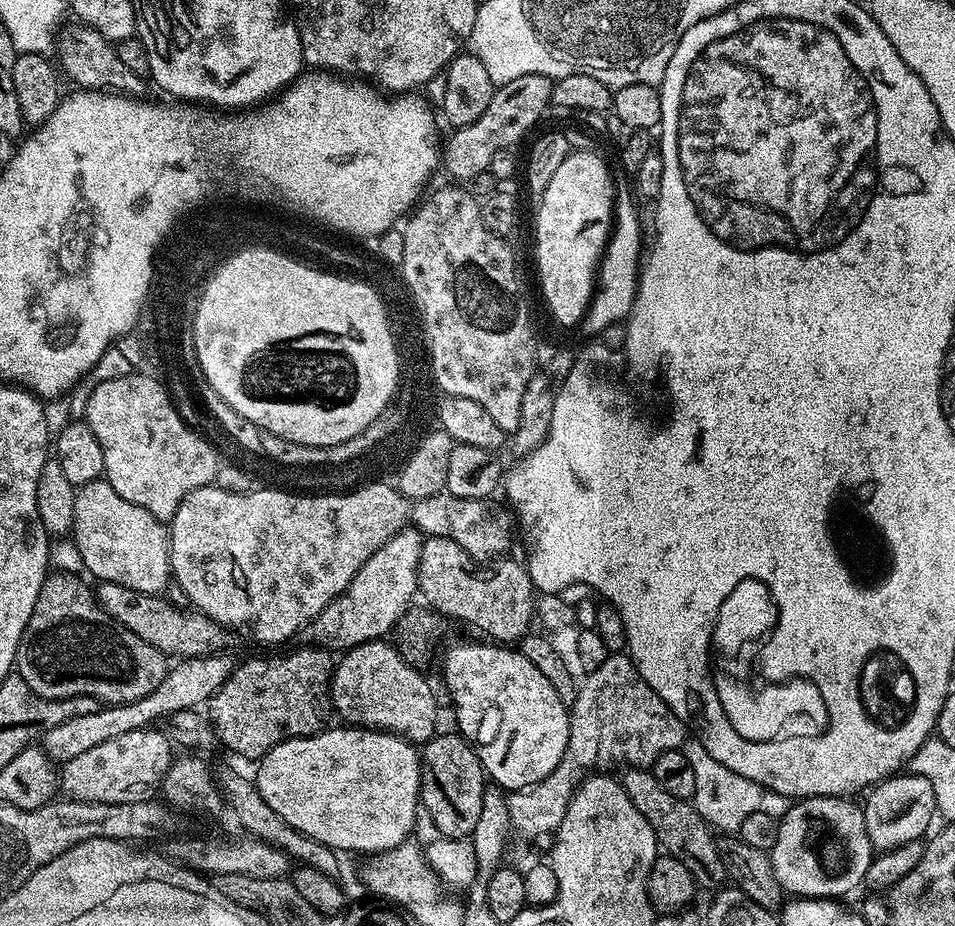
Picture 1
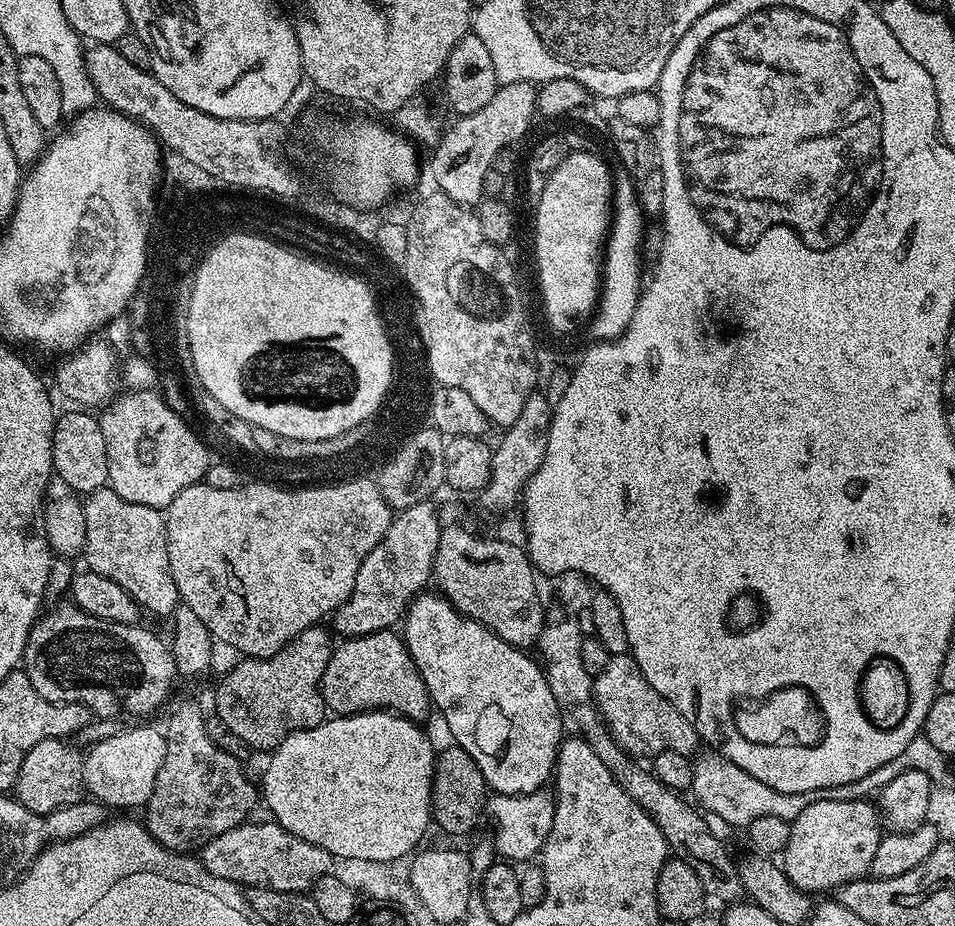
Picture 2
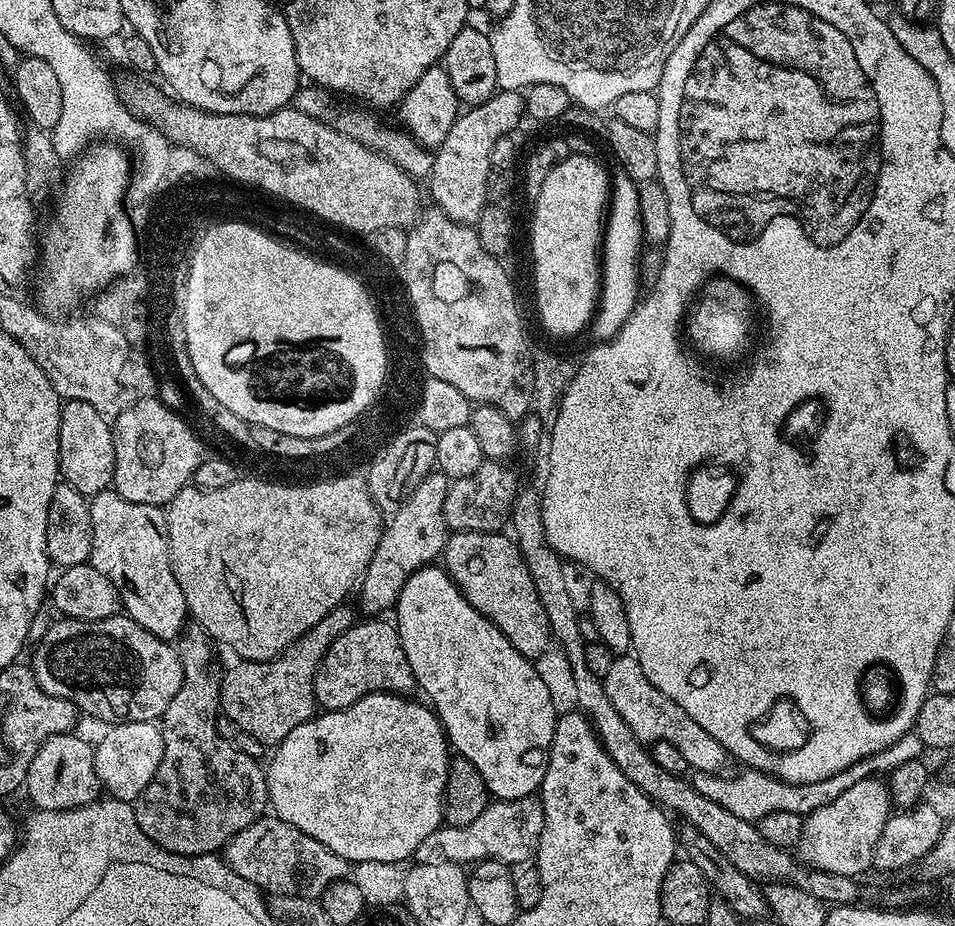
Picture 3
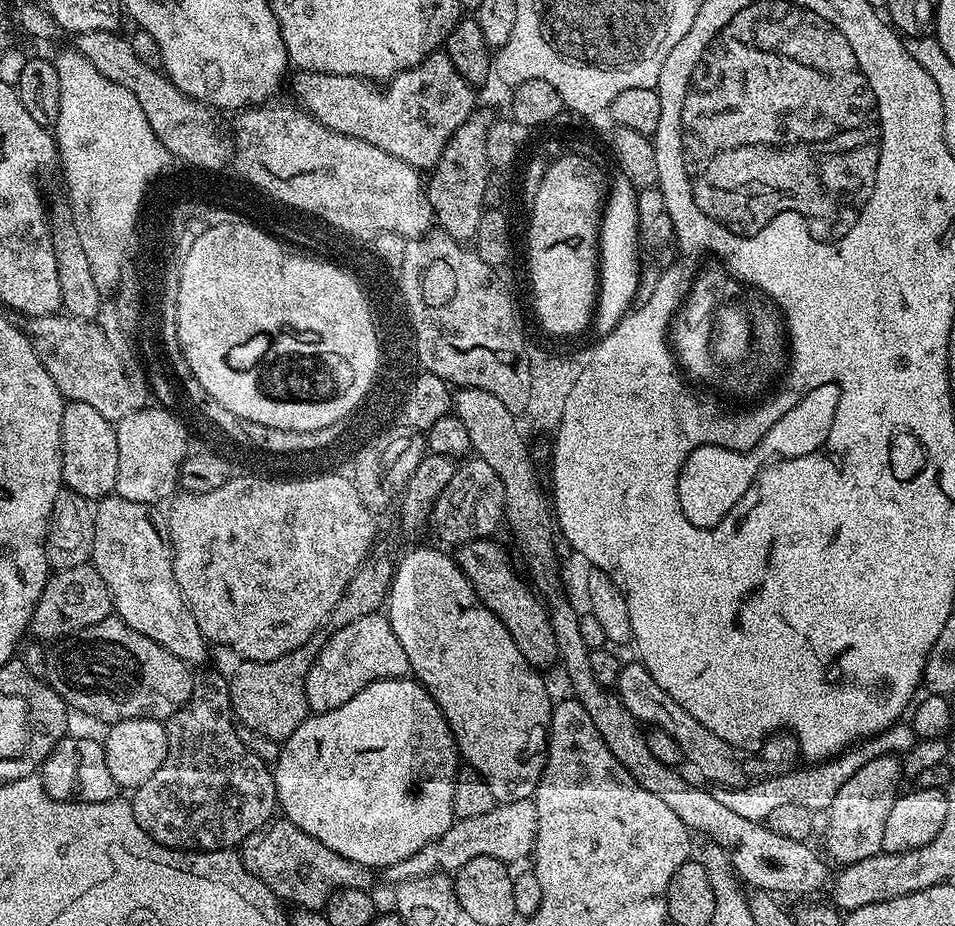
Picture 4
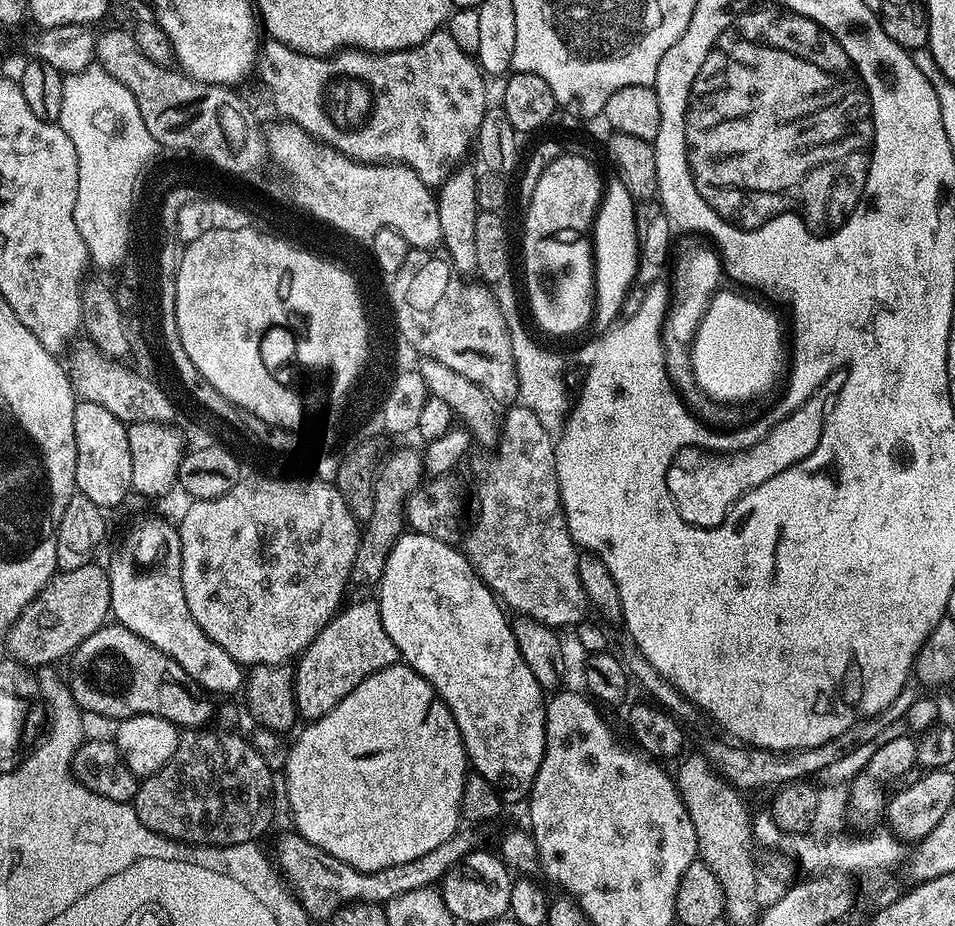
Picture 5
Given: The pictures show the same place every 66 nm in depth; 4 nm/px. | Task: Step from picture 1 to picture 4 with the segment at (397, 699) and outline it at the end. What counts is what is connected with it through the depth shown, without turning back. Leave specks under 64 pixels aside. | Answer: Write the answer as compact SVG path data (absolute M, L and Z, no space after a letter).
M380 612L366 614L366 618L358 618L358 622L350 622L350 626L336 628L333 633L333 636L329 635L325 639L320 653L316 655L316 661L304 676L306 702L313 713L329 712L350 702L350 698L354 698L354 694L358 694L358 690L362 690L368 684L379 680L398 680L409 675L406 650L402 650L402 642L398 642L398 634L394 634L387 615Z

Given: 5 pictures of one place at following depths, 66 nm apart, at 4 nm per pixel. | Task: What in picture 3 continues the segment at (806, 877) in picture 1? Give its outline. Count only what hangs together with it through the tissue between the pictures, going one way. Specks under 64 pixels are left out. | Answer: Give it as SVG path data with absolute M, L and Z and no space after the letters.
M883 779L863 780L850 786L850 790L842 790L834 802L804 817L804 829L798 845L799 859L817 872L859 877L859 872L872 868L874 846L878 846L882 826L886 826L893 808L889 785Z

